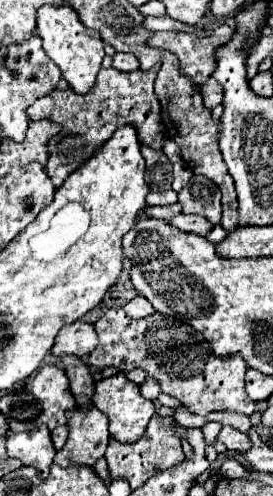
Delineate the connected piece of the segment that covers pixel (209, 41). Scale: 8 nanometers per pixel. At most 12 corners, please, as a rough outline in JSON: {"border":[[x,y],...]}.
{"border":[[233,26],[209,36],[155,32],[147,44],[179,58],[179,70],[195,86],[215,70],[215,48]]}

